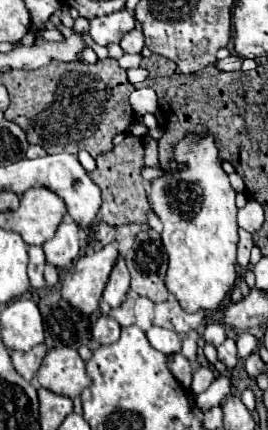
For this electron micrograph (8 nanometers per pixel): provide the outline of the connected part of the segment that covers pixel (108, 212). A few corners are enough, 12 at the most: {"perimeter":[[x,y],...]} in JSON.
{"perimeter":[[125,135],[89,177],[99,223],[147,223],[141,137]]}

